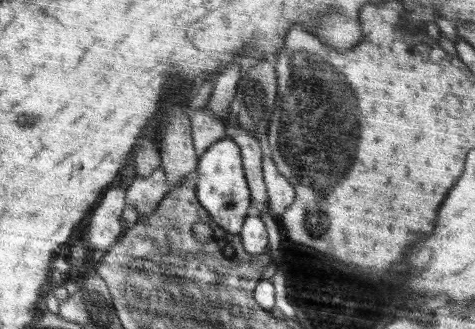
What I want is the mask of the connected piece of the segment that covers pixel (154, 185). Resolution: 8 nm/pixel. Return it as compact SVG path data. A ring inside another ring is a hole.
M160 165L147 176L135 176L132 184L127 187L125 205L135 207L139 217L155 211L157 203L172 188Z

